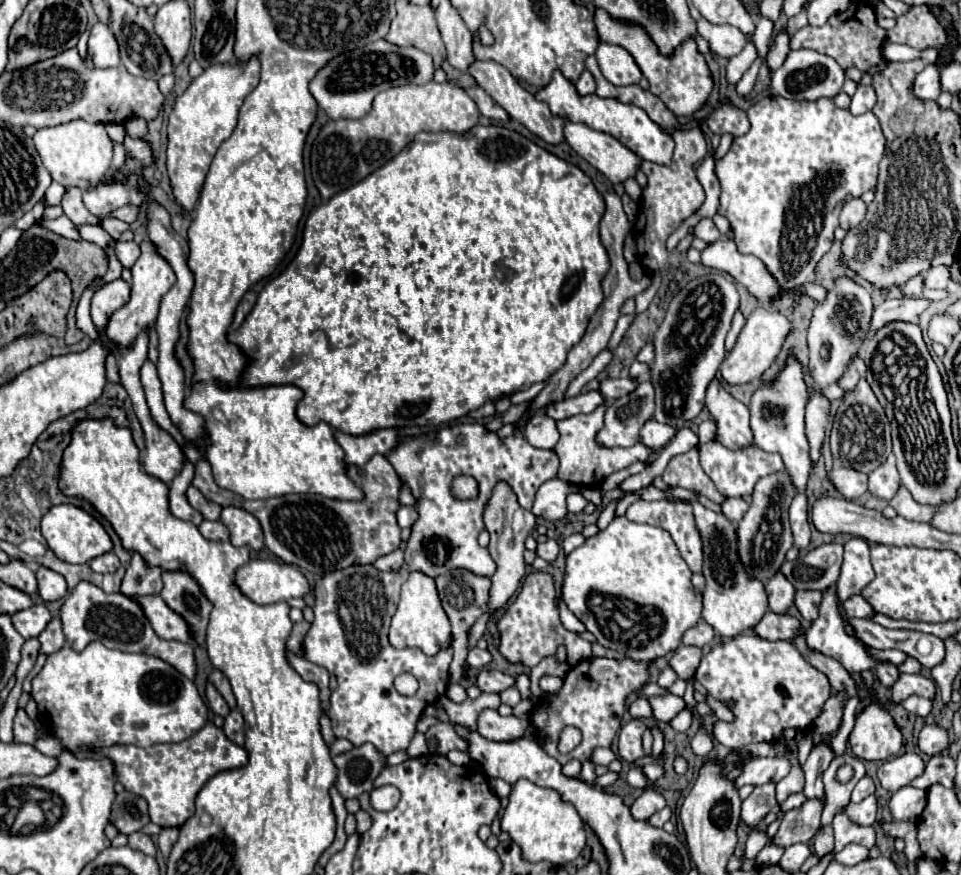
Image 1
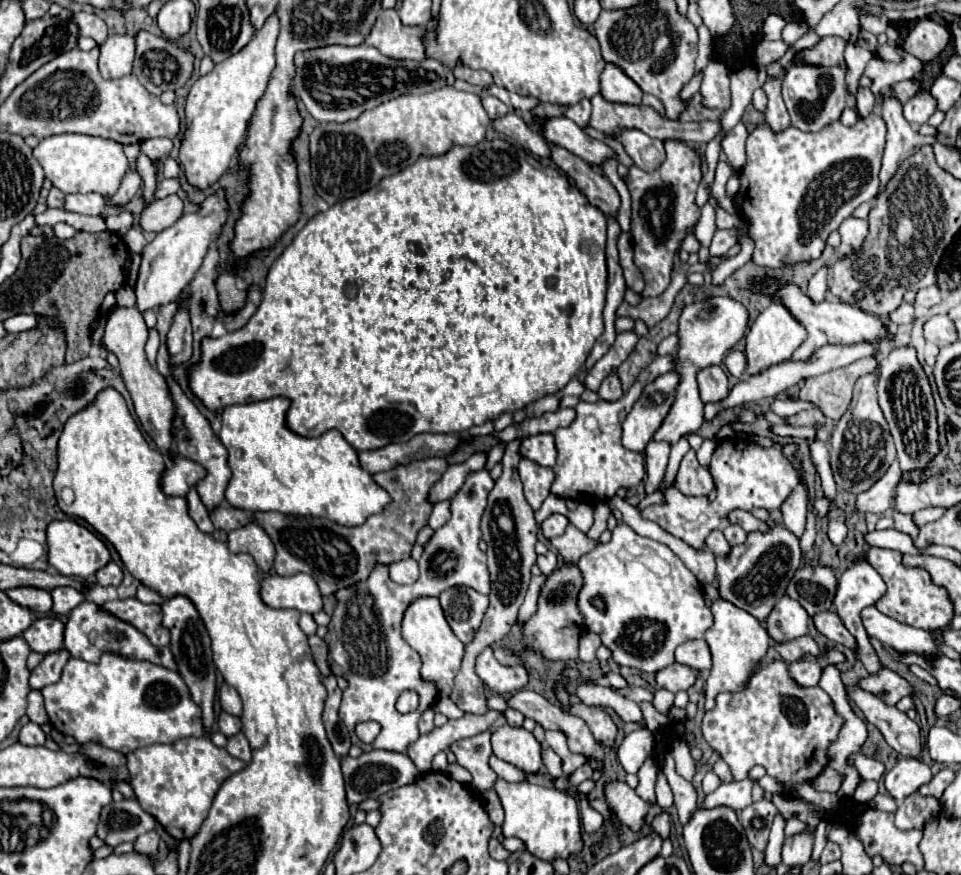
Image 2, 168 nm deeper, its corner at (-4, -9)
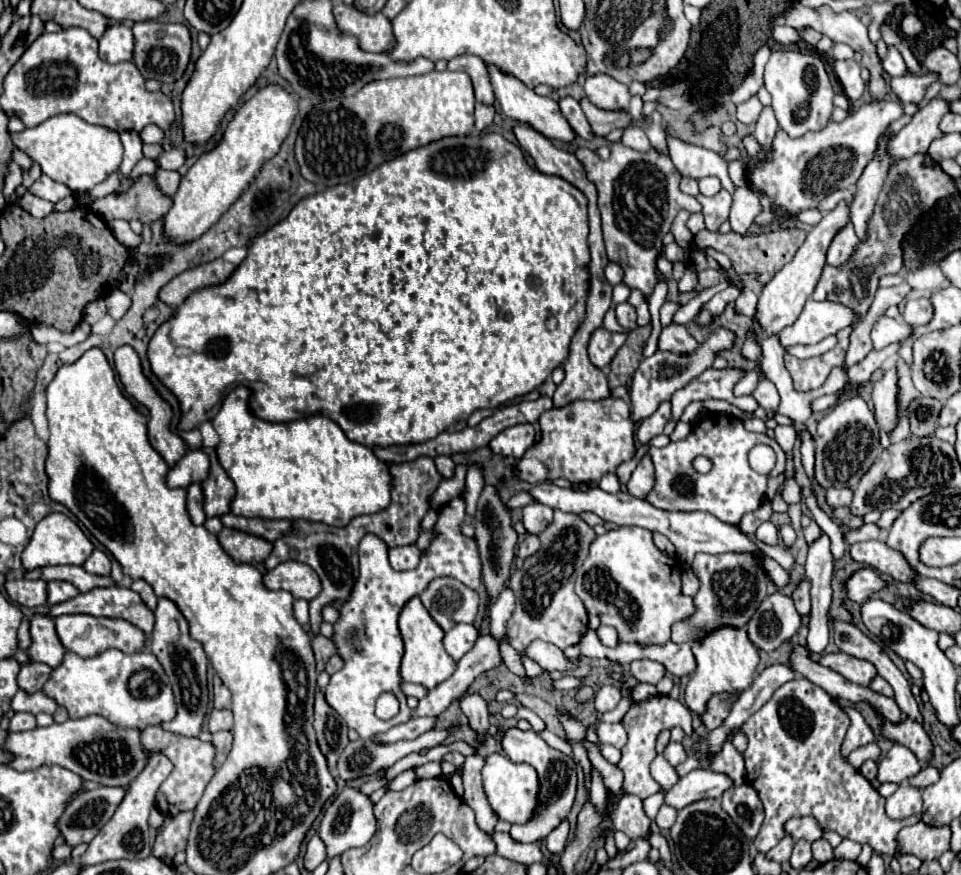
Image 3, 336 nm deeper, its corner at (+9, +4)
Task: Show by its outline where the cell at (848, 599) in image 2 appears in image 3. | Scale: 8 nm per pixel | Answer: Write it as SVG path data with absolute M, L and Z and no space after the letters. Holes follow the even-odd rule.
M862 567L858 571L854 571L848 579L846 579L846 597L854 603L862 603L864 599L868 599L872 593L880 591L886 583L880 579L880 575L870 569L870 567Z

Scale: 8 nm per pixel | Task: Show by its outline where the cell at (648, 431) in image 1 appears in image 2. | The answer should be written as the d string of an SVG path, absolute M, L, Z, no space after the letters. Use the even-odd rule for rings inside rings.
M651 440L645 448L645 460L647 460L647 478L645 478L645 494L659 492L661 480L665 476L667 460L669 460L669 444Z

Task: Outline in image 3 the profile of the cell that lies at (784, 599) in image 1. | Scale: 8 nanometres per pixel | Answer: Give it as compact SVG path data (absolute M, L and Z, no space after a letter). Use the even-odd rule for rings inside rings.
M776 591L760 603L756 613L748 621L746 631L756 647L772 651L798 631L800 619L802 617L794 609L794 601L788 595Z

